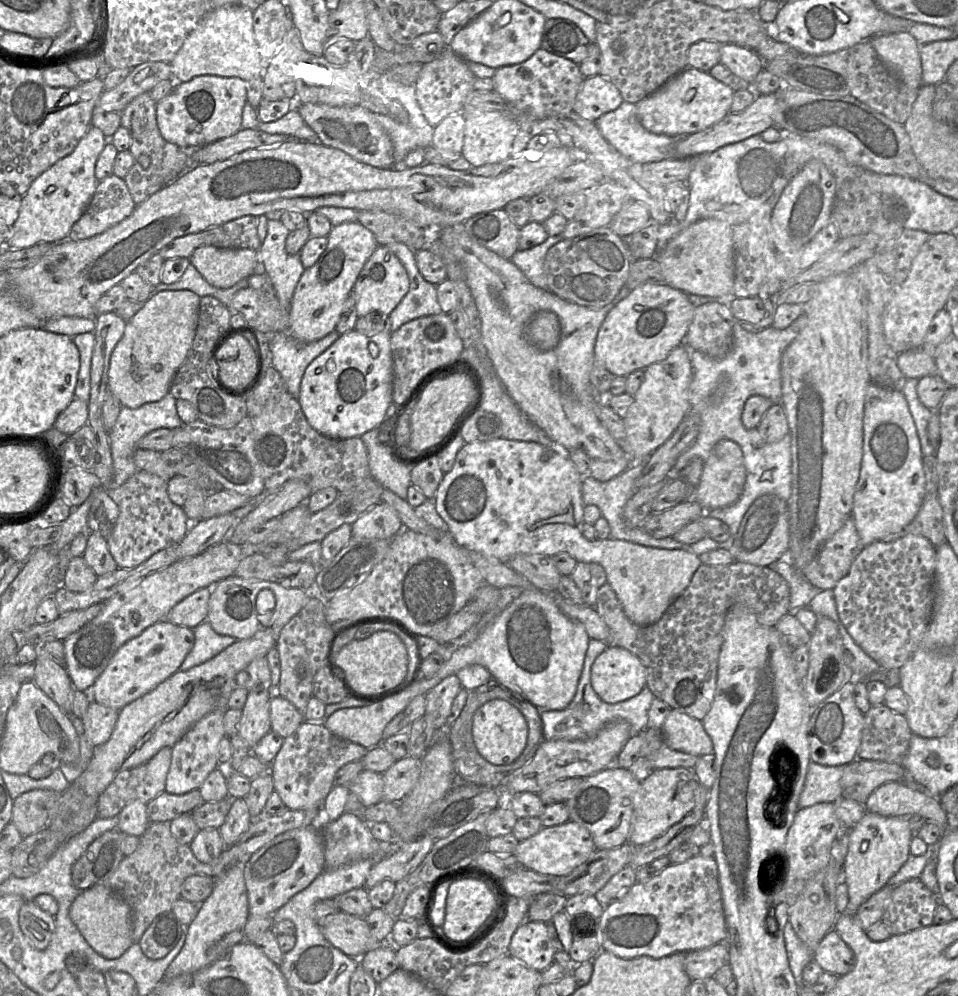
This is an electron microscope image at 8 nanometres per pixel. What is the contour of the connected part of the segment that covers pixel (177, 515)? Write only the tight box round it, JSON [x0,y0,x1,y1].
[106,470,191,568]

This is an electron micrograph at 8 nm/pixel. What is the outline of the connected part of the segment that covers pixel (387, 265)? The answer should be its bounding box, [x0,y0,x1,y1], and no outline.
[352,246,410,317]

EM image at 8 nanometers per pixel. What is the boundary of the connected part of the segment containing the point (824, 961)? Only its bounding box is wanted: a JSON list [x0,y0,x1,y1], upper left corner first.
[813,928,855,977]

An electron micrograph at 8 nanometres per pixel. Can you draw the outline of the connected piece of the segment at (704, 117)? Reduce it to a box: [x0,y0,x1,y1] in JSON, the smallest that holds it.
[635,68,734,139]

